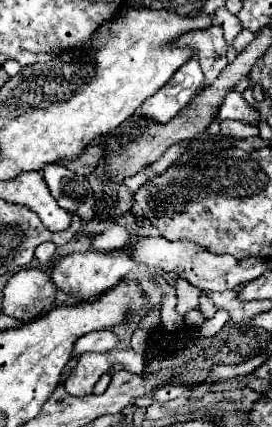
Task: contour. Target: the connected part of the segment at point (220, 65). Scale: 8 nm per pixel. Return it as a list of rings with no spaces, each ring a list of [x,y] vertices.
[[[215,25],[207,31],[183,33],[179,39],[175,39],[175,47],[189,47],[195,51],[195,59],[199,61],[205,75],[203,87],[211,85],[227,67],[227,43],[223,39],[223,29]]]

